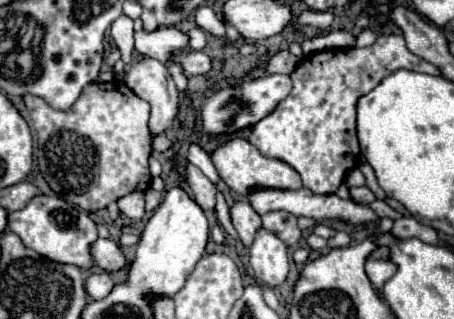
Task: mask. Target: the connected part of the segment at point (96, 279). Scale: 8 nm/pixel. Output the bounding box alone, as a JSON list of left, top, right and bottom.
[86,271,114,299]

